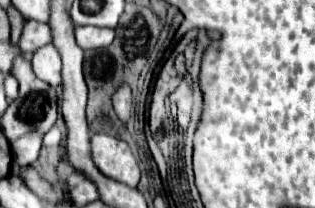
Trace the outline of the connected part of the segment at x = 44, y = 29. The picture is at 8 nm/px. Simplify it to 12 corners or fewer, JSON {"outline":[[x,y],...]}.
{"outline":[[27,19],[21,31],[21,51],[33,53],[51,43],[47,23]]}

